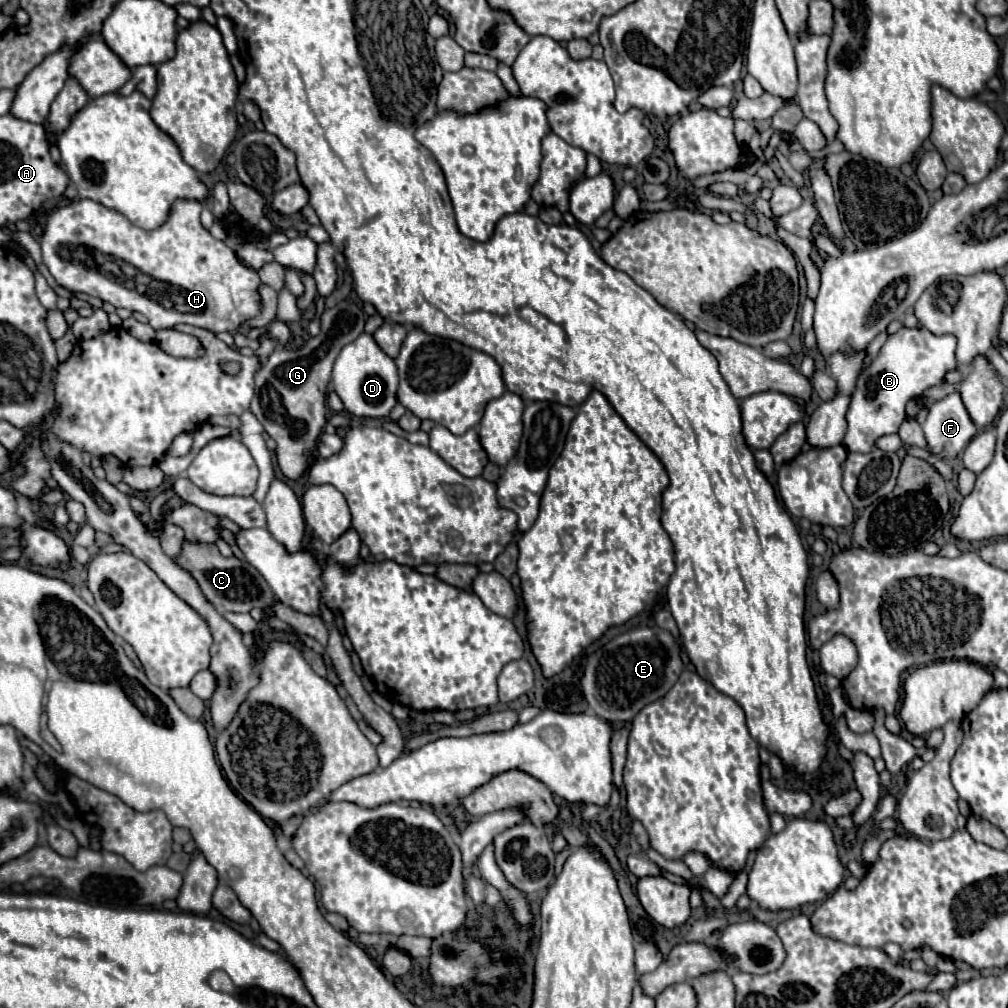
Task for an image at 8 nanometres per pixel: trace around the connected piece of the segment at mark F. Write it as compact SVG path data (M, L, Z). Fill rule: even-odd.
M953 392L929 406L929 416L923 422L923 432L929 446L933 448L933 456L951 460L975 436L977 426L971 420L961 394Z

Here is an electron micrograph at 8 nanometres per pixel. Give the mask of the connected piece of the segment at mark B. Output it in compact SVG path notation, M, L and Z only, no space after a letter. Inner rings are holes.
M899 328L887 338L879 354L871 360L867 368L861 370L857 378L855 392L847 410L847 434L843 446L851 452L871 452L873 442L883 434L895 434L903 424L905 406L913 398L921 398L923 392L931 386L943 384L947 372L955 370L957 338L953 334L931 334L927 328Z

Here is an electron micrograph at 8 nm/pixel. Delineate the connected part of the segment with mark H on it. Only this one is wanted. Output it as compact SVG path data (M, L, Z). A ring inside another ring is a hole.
M73 200L67 206L54 209L48 216L40 245L43 264L57 280L59 286L71 294L87 294L115 308L127 308L141 312L149 318L153 328L173 328L175 324L191 324L213 332L235 332L245 320L259 314L259 274L243 266L235 252L223 242L211 236L201 226L201 204L195 200L175 200L163 226L155 230L143 230L131 224L123 214L111 210L99 202ZM67 245L79 246L77 254L63 254Z

